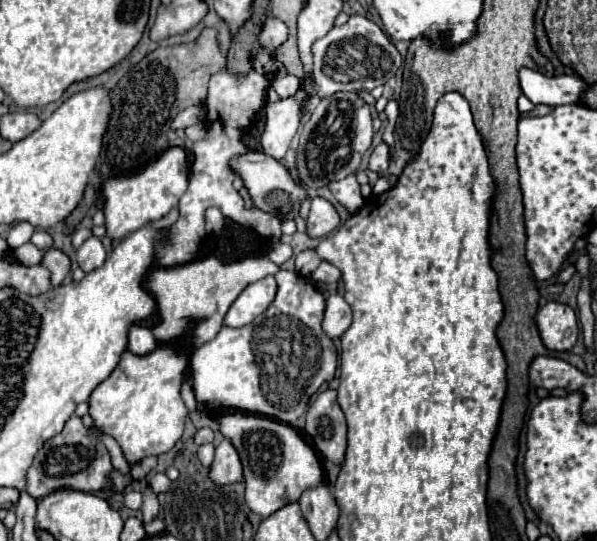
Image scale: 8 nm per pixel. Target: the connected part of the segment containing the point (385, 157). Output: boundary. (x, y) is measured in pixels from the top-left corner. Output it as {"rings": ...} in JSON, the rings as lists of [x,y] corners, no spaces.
{"rings":[[[379,144],[373,150],[367,168],[373,170],[373,172],[377,172],[377,174],[383,174],[383,172],[387,172],[387,166],[389,166],[389,148],[385,144]]]}

